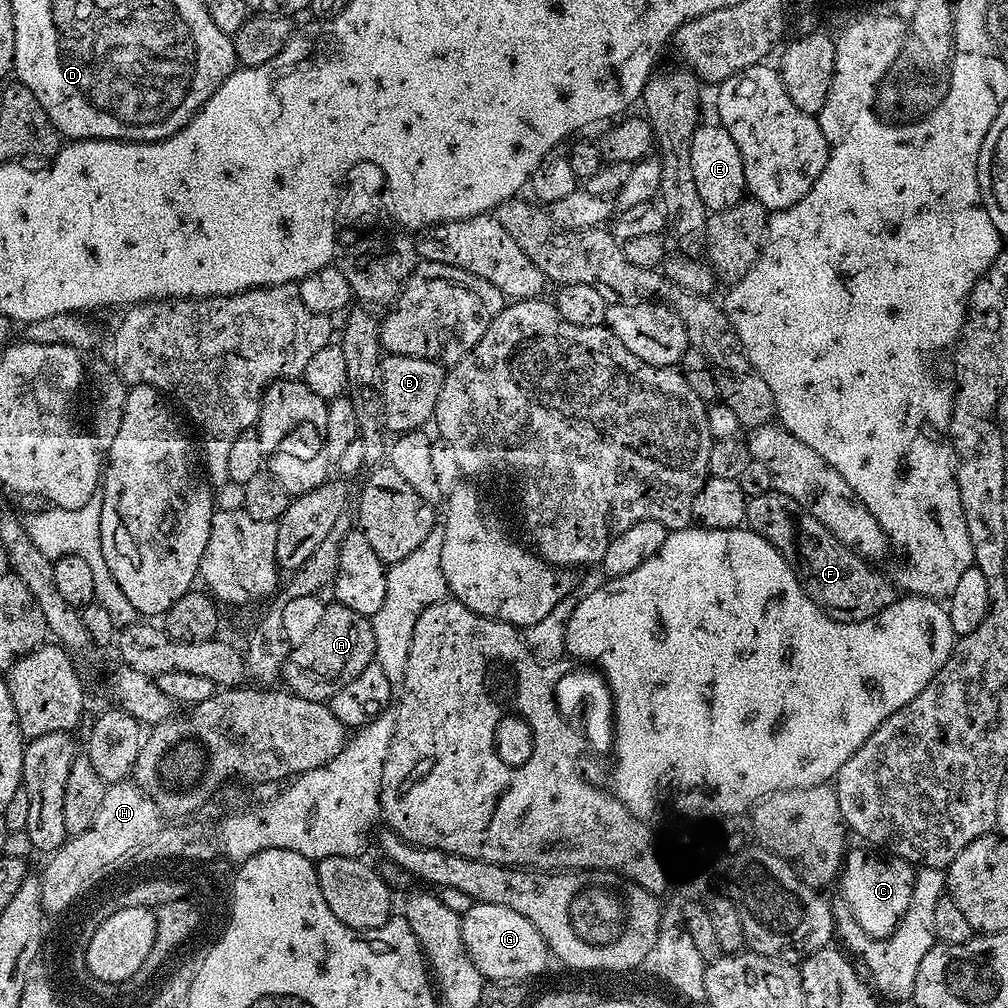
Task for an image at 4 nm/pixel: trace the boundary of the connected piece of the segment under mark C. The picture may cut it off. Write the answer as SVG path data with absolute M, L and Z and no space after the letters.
M856 848L853 852L851 849L845 855L838 885L840 884L840 892L844 895L843 903L852 912L856 924L862 926L868 936L875 937L877 934L893 932L899 926L910 906L917 869L900 856L864 848Z

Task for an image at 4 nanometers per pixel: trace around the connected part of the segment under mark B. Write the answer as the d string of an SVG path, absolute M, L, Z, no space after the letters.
M388 354L381 359L380 393L384 399L384 427L389 433L415 432L435 417L445 371L445 365L426 358Z

